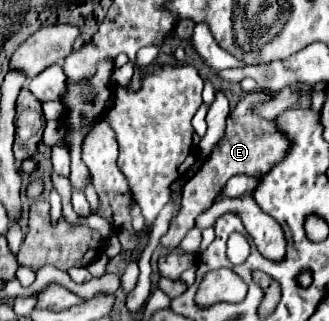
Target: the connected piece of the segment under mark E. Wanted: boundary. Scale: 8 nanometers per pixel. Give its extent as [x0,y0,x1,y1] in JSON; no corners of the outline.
[161,93,289,249]

